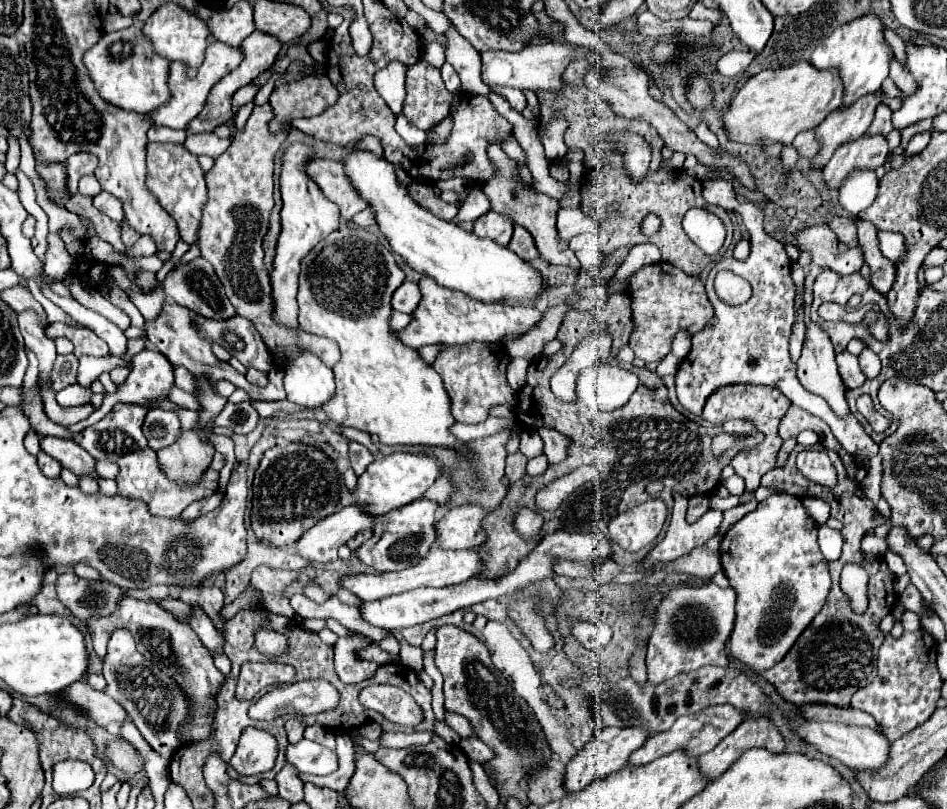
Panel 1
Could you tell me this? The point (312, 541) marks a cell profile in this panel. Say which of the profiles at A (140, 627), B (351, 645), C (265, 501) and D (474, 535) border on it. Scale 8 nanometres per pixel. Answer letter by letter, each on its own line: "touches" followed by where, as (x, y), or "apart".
A: apart
B: apart
C: touches (314, 525)
D: apart

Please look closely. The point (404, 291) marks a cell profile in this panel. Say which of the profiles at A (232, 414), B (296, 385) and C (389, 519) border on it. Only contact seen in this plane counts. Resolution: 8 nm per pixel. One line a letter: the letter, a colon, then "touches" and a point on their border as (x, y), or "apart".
A: apart
B: apart
C: apart

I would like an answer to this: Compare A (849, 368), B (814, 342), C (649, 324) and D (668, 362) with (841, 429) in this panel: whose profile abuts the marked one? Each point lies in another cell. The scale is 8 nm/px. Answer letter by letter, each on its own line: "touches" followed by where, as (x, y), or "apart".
A: apart
B: touches (817, 395)
C: touches (711, 309)
D: touches (678, 367)

